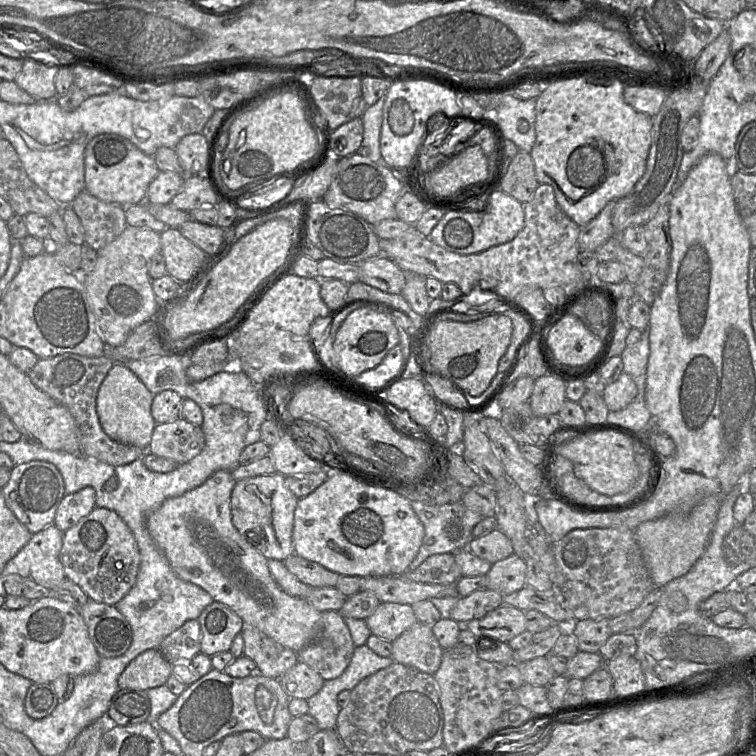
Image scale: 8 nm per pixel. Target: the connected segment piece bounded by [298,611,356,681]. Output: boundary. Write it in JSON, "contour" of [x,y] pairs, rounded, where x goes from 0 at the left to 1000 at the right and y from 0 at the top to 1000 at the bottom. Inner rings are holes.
{"contour":[[[430,808],[426,810],[425,837],[394,862],[394,874],[418,886],[430,901],[439,899],[459,885],[470,857],[450,810]]]}

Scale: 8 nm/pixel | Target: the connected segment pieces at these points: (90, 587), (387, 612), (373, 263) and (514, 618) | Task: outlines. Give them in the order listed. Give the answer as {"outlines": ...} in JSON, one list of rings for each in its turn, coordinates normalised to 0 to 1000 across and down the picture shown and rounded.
{"outlines":[[[[128,669],[83,705],[79,741],[87,765],[103,774],[119,792],[143,800],[155,799],[177,775],[187,743],[181,717],[168,693],[152,676]]],[[[505,796],[483,821],[493,840],[520,849],[552,819],[544,800]]],[[[507,336],[474,352],[475,372],[511,388],[530,389],[540,369],[540,362]]],[[[665,799],[642,816],[620,821],[615,829],[632,844],[649,843],[672,851],[696,835],[694,810]]]]}

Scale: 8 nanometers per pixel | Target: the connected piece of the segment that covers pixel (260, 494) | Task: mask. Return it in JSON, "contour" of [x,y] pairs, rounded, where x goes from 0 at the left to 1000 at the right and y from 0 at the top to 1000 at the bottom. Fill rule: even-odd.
{"contour":[[[365,624],[313,636],[306,653],[307,692],[320,710],[353,739],[376,742],[389,733],[386,704],[394,659],[378,643],[377,630]]]}

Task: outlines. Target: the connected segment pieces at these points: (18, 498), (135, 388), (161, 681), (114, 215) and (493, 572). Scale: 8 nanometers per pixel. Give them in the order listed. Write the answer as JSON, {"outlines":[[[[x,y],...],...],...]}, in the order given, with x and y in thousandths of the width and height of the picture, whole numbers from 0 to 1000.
{"outlines":[[[[54,608],[20,615],[3,651],[9,669],[41,706],[71,692],[75,672],[87,655],[85,635],[77,619],[66,611]]],[[[152,480],[128,522],[128,549],[139,573],[152,583],[194,595],[206,563],[200,545],[204,524],[179,493],[163,480]]],[[[197,858],[179,869],[156,896],[157,911],[196,913],[220,905],[229,878],[210,858]]],[[[112,250],[94,270],[112,307],[112,323],[130,332],[152,317],[168,300],[165,274],[138,267]]],[[[681,733],[651,746],[644,758],[646,779],[665,788],[687,782],[696,775],[696,753],[694,741]]]]}

